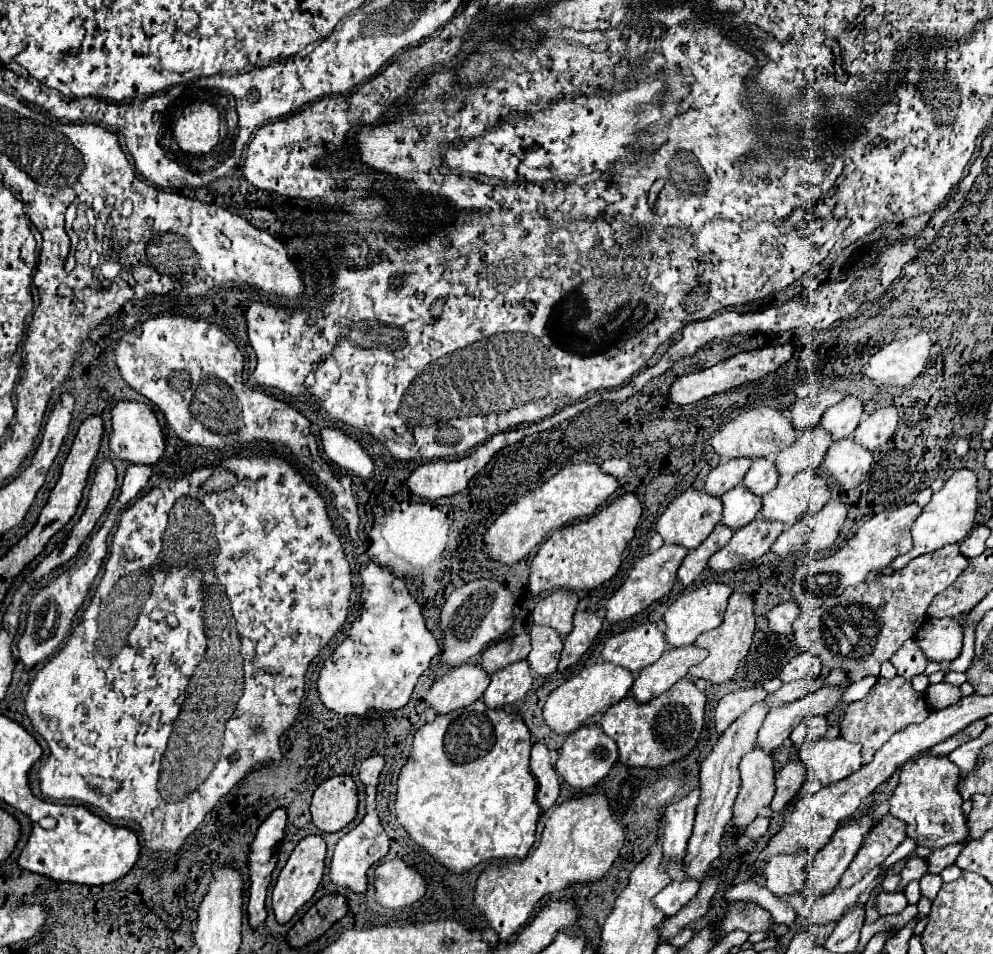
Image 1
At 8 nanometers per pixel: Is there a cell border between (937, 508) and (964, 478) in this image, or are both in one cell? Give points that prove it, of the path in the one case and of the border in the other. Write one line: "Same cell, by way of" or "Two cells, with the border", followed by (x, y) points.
Same cell, by way of (956, 497)

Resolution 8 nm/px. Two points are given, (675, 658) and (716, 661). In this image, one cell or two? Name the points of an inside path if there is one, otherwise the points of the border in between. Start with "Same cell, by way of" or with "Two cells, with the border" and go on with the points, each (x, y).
Two cells, with the border (687, 676), (688, 671), (694, 665), (701, 663), (708, 656), (707, 649), (704, 649), (703, 647), (697, 646), (695, 644)

